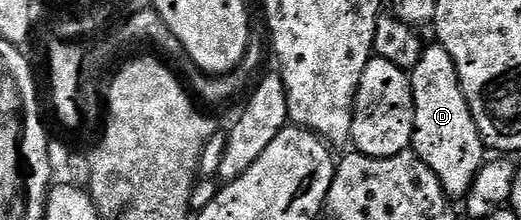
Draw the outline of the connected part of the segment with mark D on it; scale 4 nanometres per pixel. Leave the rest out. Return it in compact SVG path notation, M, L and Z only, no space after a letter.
M435 42L424 47L415 68L410 69L411 89L415 99L415 133L411 148L415 155L437 174L441 186L452 198L466 197L485 163L485 141L469 110L469 102L457 74L453 58Z

